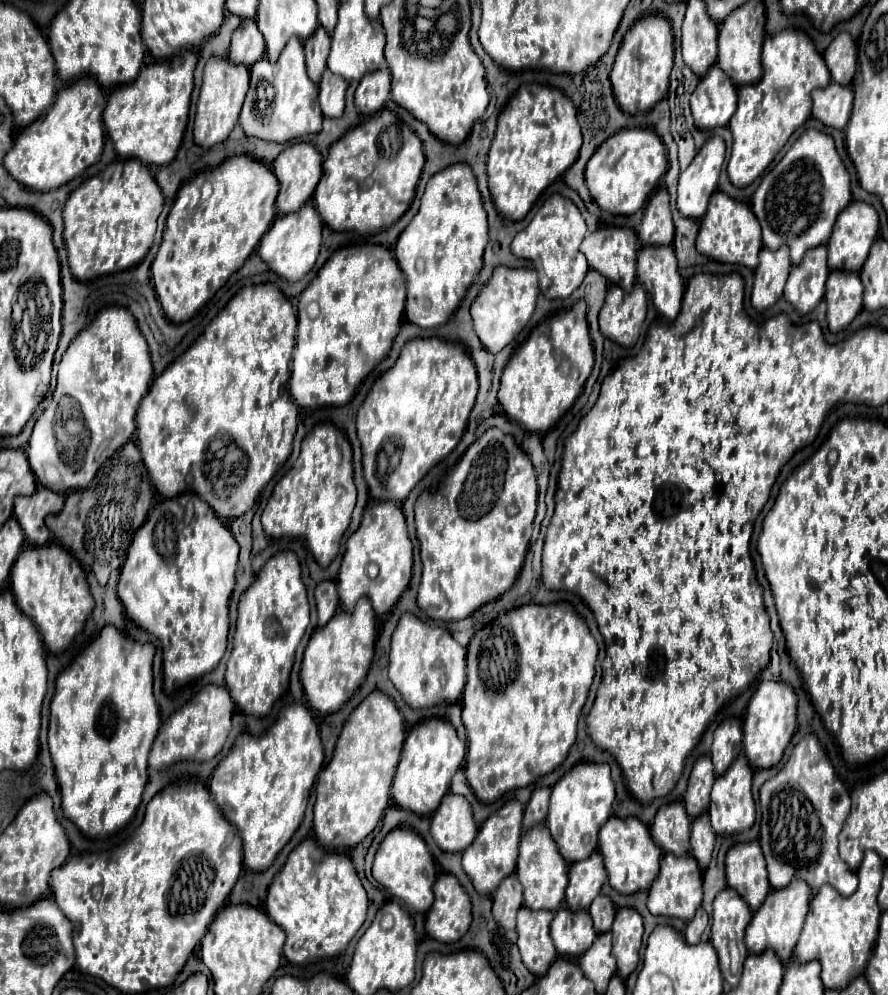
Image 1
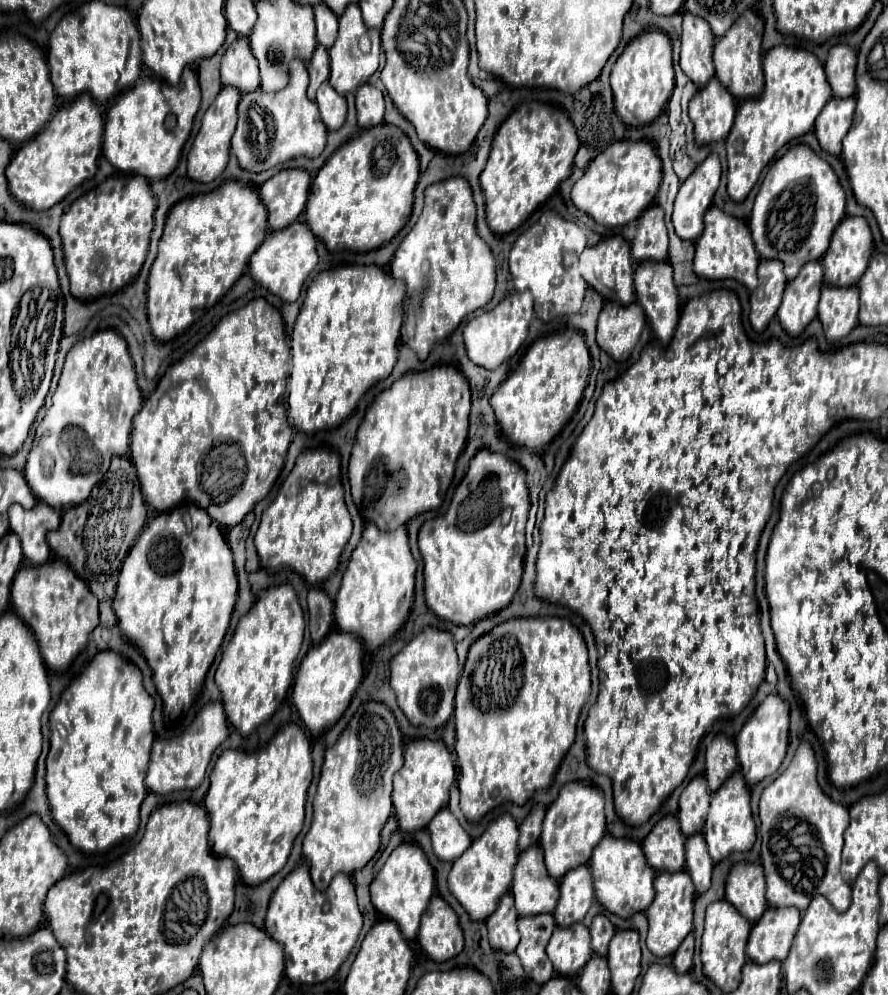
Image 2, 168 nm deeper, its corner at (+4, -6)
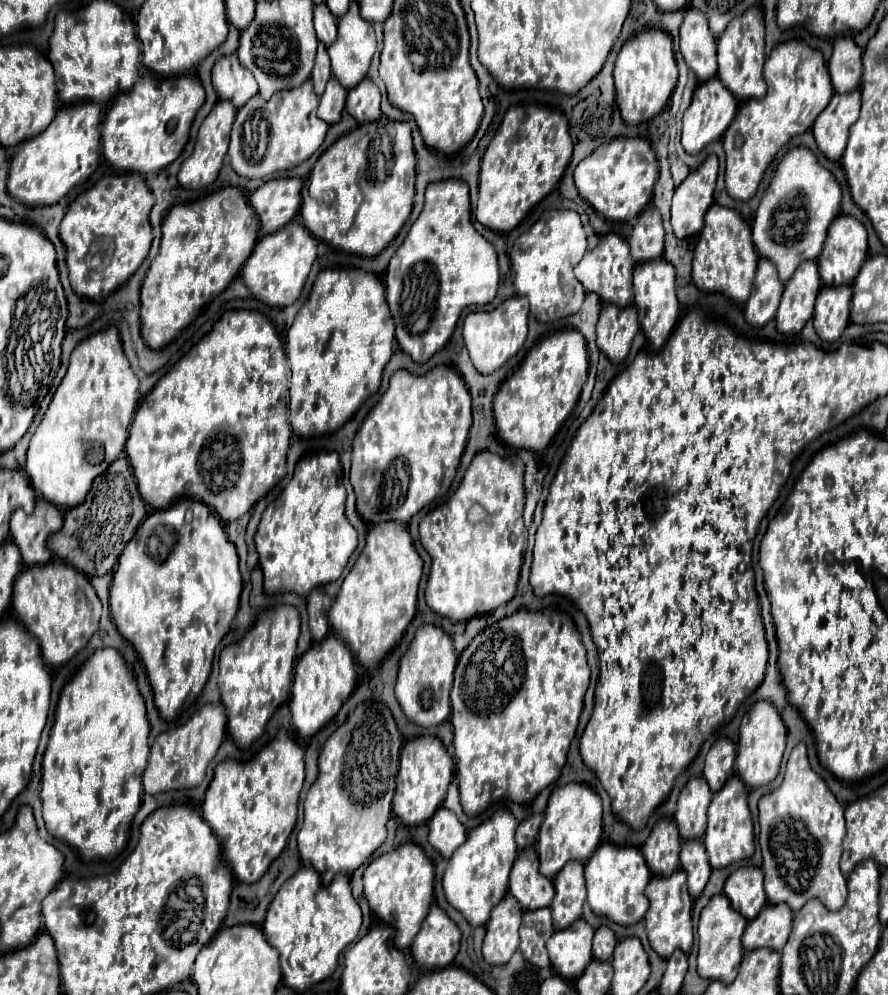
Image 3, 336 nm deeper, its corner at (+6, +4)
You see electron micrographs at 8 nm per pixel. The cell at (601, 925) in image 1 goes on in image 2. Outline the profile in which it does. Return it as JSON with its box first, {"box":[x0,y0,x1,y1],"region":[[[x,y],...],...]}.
{"box":[590,913,616,955],"region":[[[598,913],[590,925],[590,933],[592,933],[592,947],[598,955],[606,955],[608,951],[608,943],[614,937],[616,929],[610,923],[610,919],[604,913]]]}

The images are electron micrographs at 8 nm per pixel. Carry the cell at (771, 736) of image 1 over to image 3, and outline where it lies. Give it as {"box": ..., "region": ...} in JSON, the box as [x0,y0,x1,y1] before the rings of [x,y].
{"box":[736,701,786,787],"region":[[[768,701],[756,703],[742,719],[740,739],[738,739],[738,755],[736,755],[736,775],[748,787],[764,787],[776,779],[780,773],[780,761],[786,747],[786,725],[780,719],[776,707]]]}

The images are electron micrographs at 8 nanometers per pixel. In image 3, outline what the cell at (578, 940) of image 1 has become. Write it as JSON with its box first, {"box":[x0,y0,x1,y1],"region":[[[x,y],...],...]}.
{"box":[546,919,594,979],"region":[[[578,919],[570,927],[554,931],[554,935],[548,939],[546,947],[552,969],[562,979],[578,979],[578,975],[582,975],[586,965],[592,961],[592,937],[594,929],[584,919]]]}

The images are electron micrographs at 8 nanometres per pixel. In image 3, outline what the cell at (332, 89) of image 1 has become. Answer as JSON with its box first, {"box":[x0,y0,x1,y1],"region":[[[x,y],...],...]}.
{"box":[318,79,346,125],"region":[[[330,79],[328,85],[326,85],[324,95],[320,97],[318,117],[324,119],[328,125],[338,123],[340,117],[342,117],[344,103],[346,103],[346,89],[336,79]]]}

